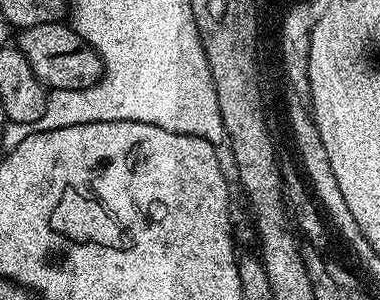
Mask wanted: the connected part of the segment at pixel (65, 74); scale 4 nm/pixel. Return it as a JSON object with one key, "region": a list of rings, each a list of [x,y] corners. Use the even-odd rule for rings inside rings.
{"region":[[[59,21],[45,23],[20,30],[18,37],[21,38],[16,38],[16,47],[30,63],[35,77],[50,90],[89,89],[103,76],[101,57],[68,24]]]}

